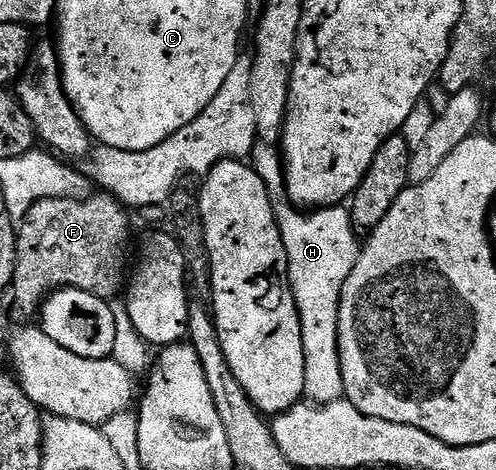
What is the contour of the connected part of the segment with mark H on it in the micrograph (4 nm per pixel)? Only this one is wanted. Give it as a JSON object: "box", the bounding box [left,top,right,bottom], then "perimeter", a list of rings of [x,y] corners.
{"box":[250,144,362,403],"perimeter":[[[256,144],[250,154],[250,164],[266,183],[272,210],[280,225],[282,243],[286,247],[288,281],[292,284],[296,310],[302,323],[302,347],[306,355],[304,392],[307,400],[312,403],[341,400],[344,397],[344,379],[338,347],[340,296],[362,248],[361,242],[356,242],[358,230],[352,226],[352,214],[343,204],[311,211],[301,211],[293,205],[284,184],[282,153],[275,144]]]}

